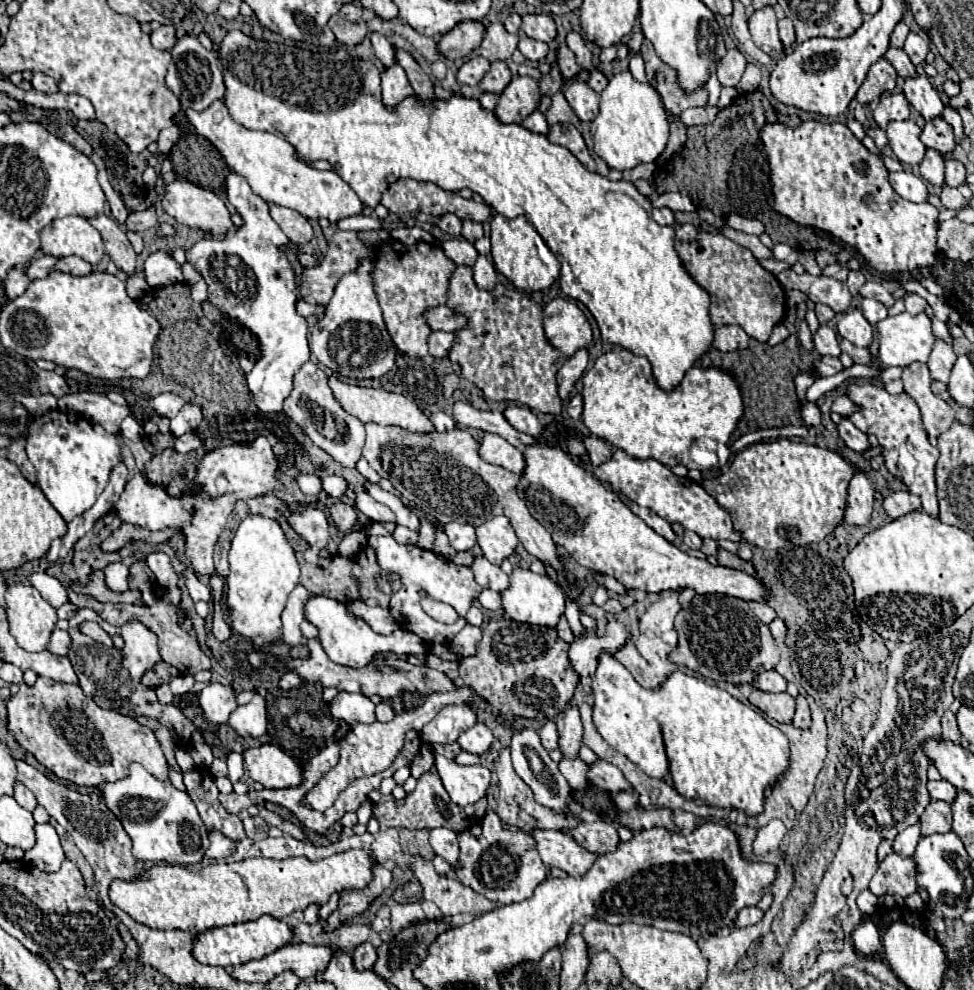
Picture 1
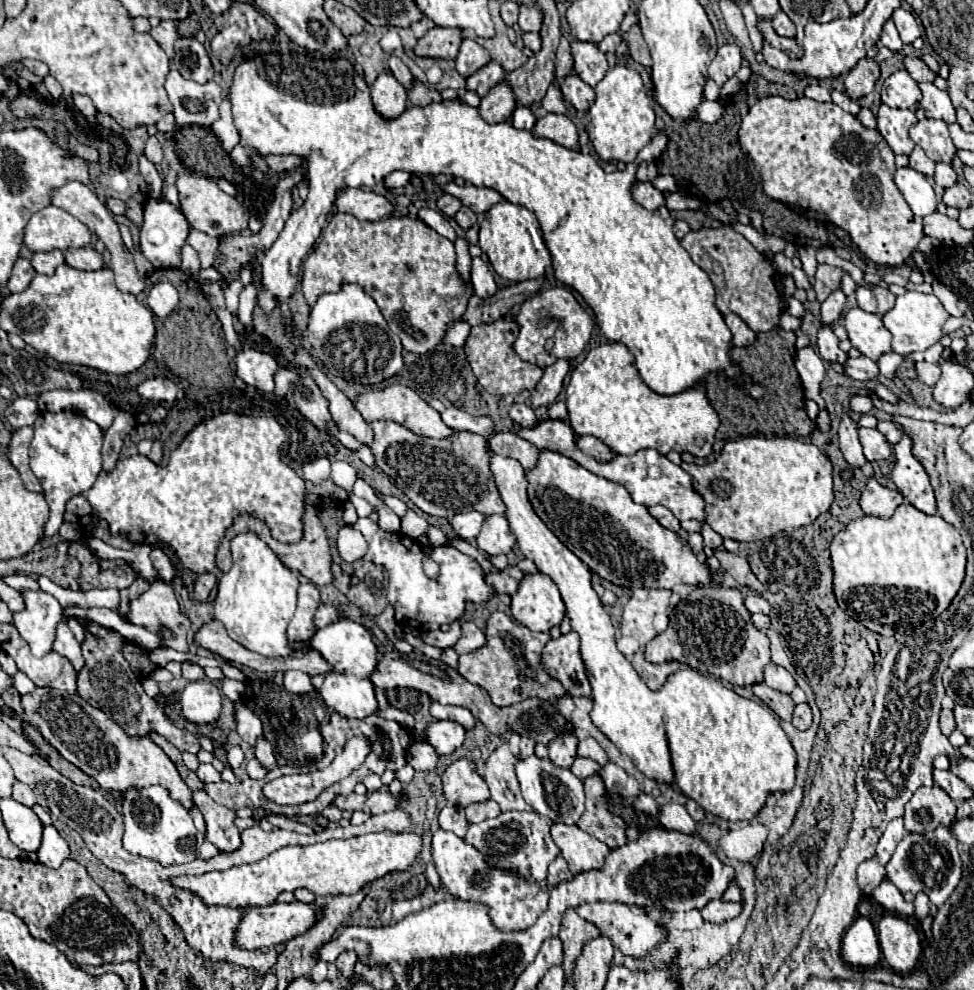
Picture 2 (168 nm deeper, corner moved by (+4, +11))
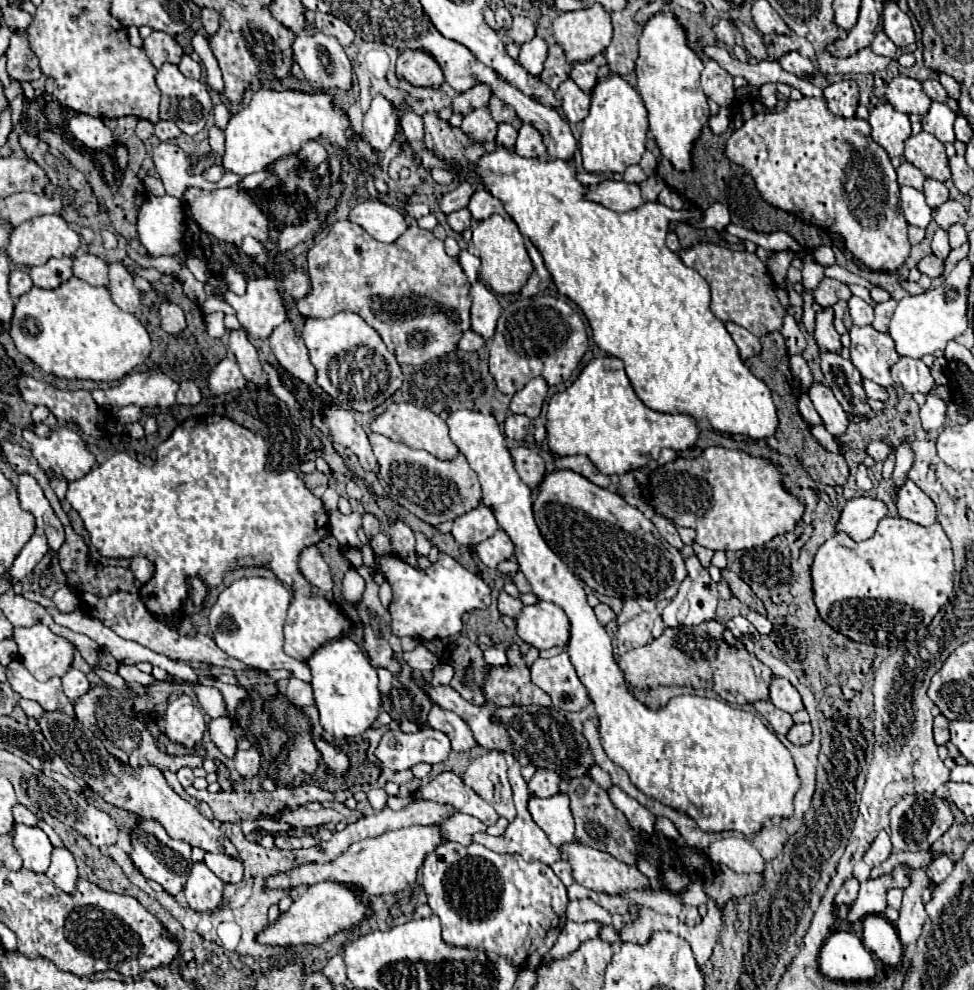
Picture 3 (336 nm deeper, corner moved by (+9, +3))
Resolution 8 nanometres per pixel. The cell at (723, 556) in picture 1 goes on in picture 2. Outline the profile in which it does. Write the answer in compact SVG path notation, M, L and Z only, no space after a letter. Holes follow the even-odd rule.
M715 550L715 556L717 556L717 560L721 562L723 570L725 570L727 574L731 574L731 576L737 580L739 586L747 586L747 588L751 588L751 590L755 590L755 592L759 592L759 594L765 592L763 584L755 578L755 574L751 572L751 568L749 568L749 564L747 564L745 558L741 558L741 556L737 556L737 554L731 554L731 552L727 552L727 550Z

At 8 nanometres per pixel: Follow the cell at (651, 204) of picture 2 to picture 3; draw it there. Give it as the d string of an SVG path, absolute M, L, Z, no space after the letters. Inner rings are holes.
M610 178L598 186L590 186L588 198L592 198L594 202L602 202L602 206L616 210L616 212L636 210L644 204L644 198L642 198L638 184L614 182Z

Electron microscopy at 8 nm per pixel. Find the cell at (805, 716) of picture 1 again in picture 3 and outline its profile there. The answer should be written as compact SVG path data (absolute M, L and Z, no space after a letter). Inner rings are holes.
M808 722L806 724L794 724L786 736L792 744L800 744L800 746L808 744L812 740L812 726Z

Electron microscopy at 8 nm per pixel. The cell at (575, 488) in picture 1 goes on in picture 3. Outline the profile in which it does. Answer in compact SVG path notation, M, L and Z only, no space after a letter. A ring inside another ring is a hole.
M572 470L544 474L534 492L534 518L554 554L560 556L586 586L600 594L610 596L612 588L622 598L644 596L670 600L686 578L680 550L664 542L656 526L638 508L630 506L616 492L592 484Z

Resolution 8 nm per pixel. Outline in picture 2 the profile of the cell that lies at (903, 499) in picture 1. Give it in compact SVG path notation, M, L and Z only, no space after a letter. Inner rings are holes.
M869 478L865 490L861 492L859 506L863 514L877 518L891 518L895 508L903 502L903 496L897 490L881 486L875 478Z

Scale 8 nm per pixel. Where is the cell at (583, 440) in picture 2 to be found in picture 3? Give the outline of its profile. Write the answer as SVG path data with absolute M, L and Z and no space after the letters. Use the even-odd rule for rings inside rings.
M580 454L580 456L560 456L556 458L556 468L570 468L582 476L586 476L590 482L606 488L610 484L610 478L606 474L600 474L596 470L596 466L590 462L588 456Z

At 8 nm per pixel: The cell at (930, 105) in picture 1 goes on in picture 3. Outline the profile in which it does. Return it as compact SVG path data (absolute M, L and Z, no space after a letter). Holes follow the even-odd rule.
M932 102L930 104L930 110L922 116L922 128L930 134L934 134L940 142L954 142L954 120L956 120L956 114L950 110L948 104L942 104L942 102Z

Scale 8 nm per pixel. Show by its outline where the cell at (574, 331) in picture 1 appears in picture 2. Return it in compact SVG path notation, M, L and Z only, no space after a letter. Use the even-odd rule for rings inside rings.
M567 288L541 290L533 298L527 298L515 312L519 334L513 344L515 354L539 368L551 366L555 360L573 360L587 346L593 330L591 316L581 308L575 296Z

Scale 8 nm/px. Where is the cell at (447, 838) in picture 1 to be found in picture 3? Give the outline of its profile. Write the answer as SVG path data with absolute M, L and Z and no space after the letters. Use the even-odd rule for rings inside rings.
M442 842L424 860L424 892L434 914L442 920L442 938L450 946L488 950L512 958L520 968L532 968L552 948L566 922L566 886L540 862L526 862L518 854L496 854L480 844L466 848L454 842Z

